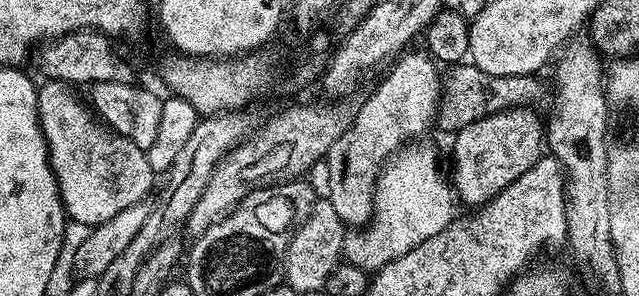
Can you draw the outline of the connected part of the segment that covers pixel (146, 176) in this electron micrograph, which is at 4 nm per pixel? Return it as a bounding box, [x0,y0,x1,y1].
[36,79,154,227]

